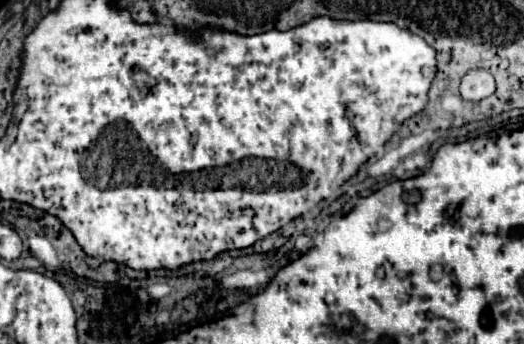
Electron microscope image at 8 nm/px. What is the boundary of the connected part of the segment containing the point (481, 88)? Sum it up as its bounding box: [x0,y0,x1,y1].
[459,69,495,101]

